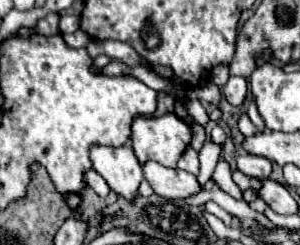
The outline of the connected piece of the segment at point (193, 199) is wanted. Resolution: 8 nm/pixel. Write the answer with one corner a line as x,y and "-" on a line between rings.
213,188
213,190
203,190
199,194
193,194
189,198
185,198
183,202
187,202
189,206
201,206
207,200
215,200
221,208
225,208
229,214
241,218
241,220
249,220
249,216
257,216
257,220
261,220
261,224
269,224
269,220
257,212
253,212
245,200
235,200
233,196
229,196
227,192
223,192
221,188

